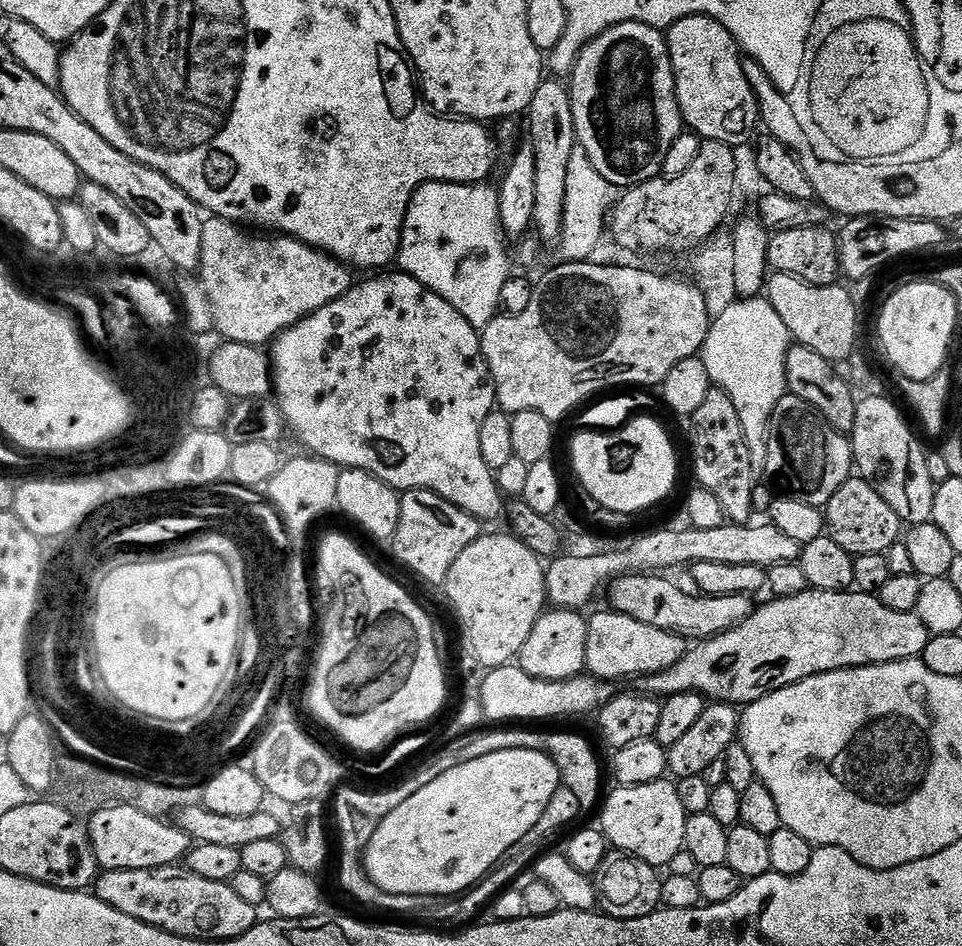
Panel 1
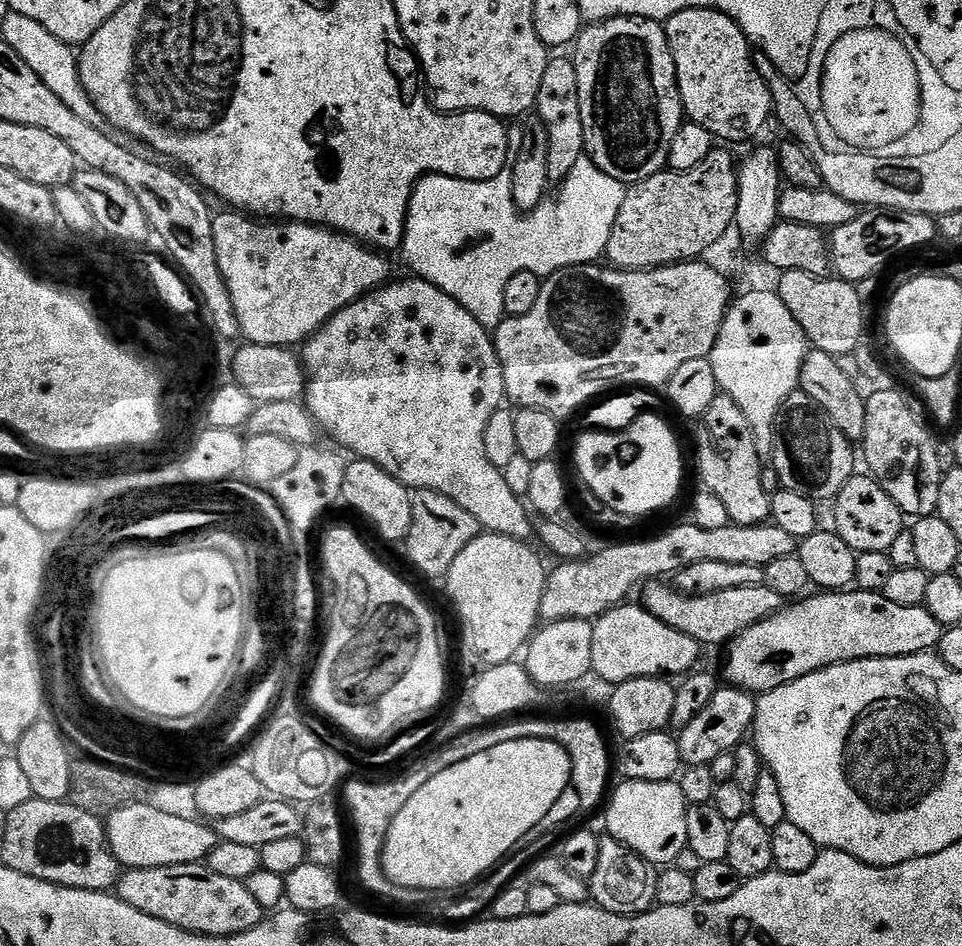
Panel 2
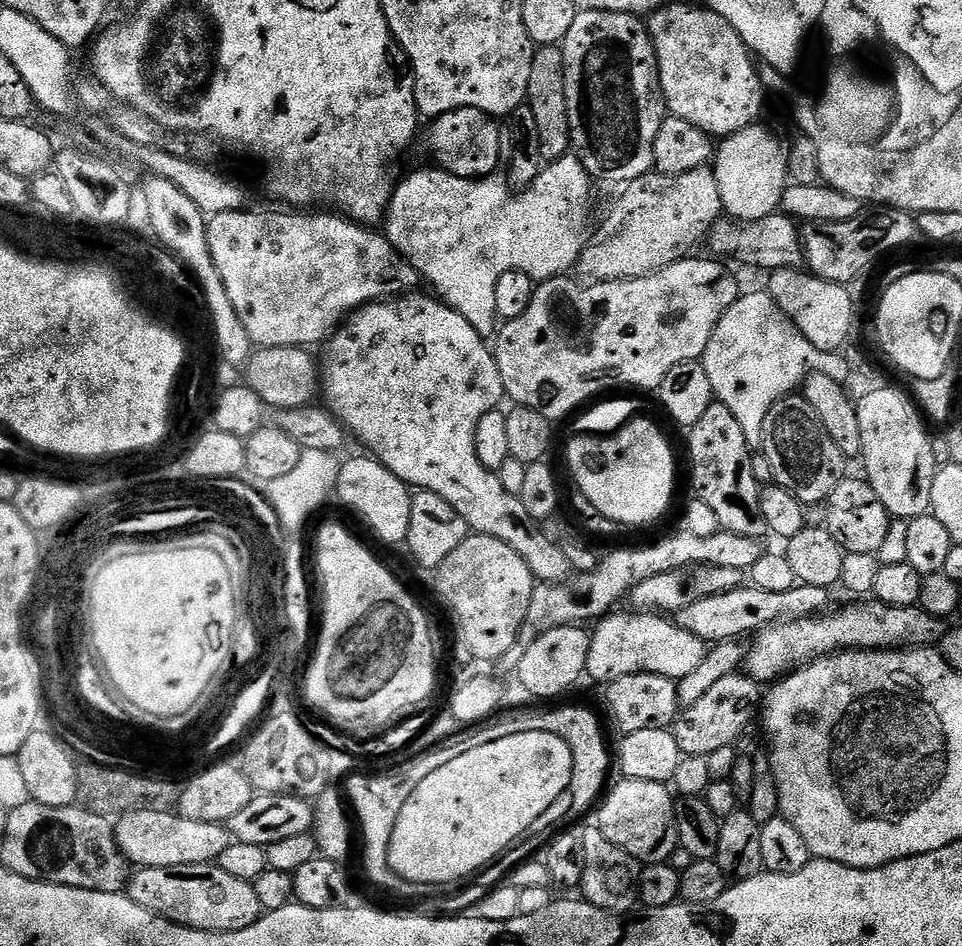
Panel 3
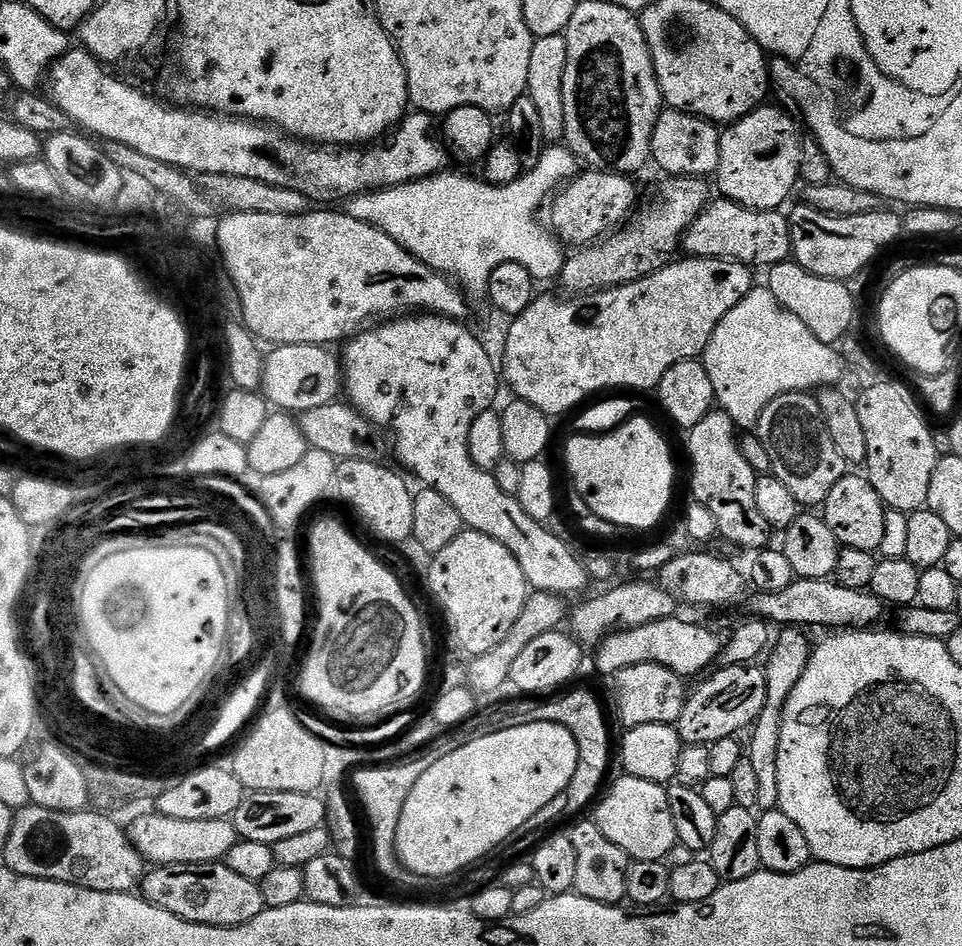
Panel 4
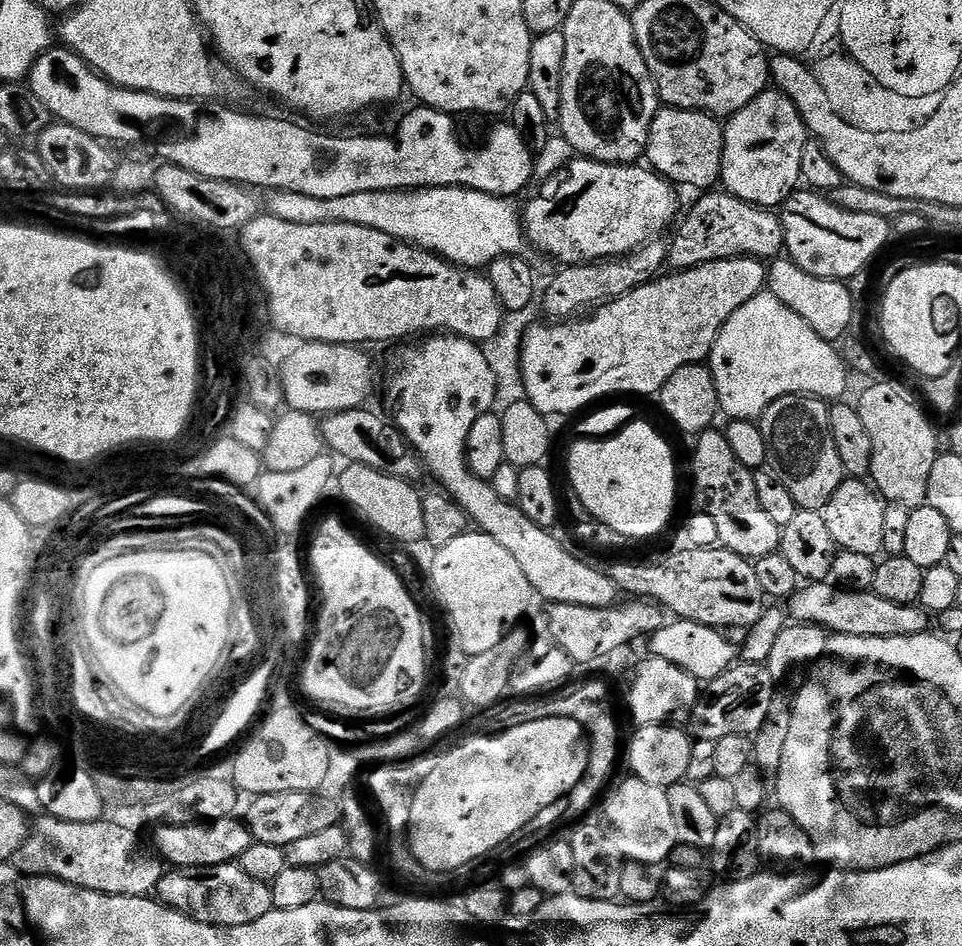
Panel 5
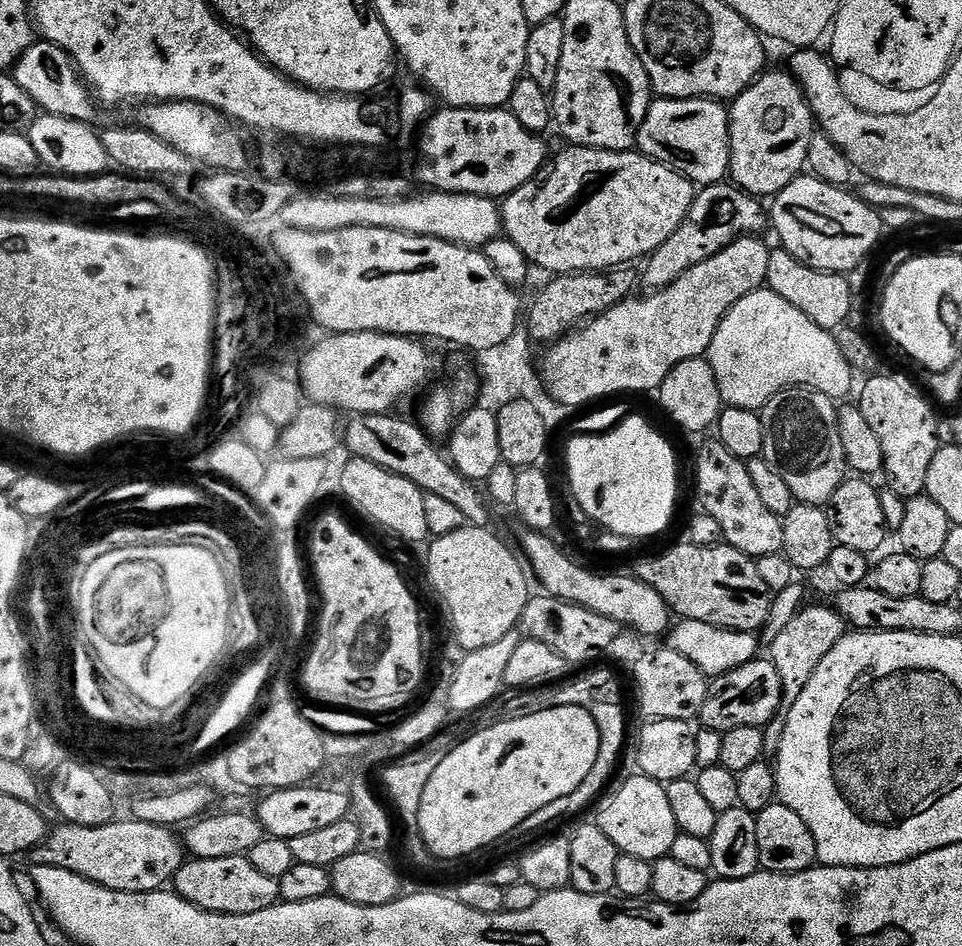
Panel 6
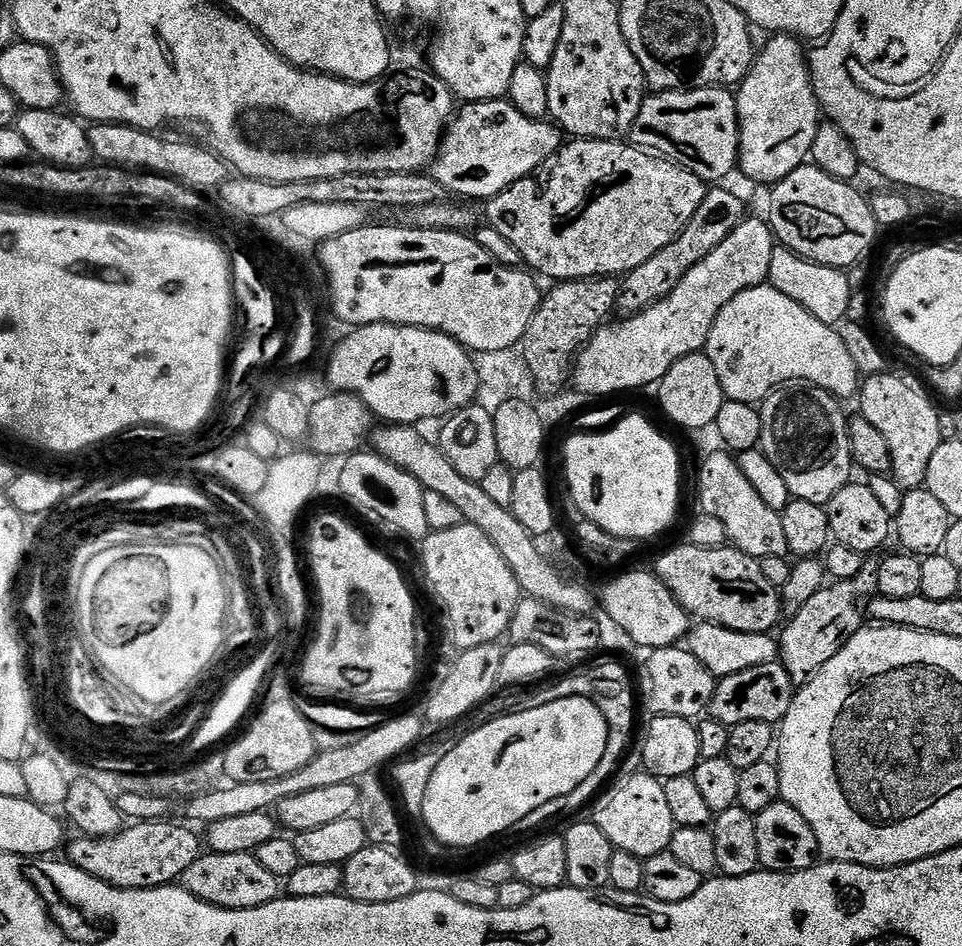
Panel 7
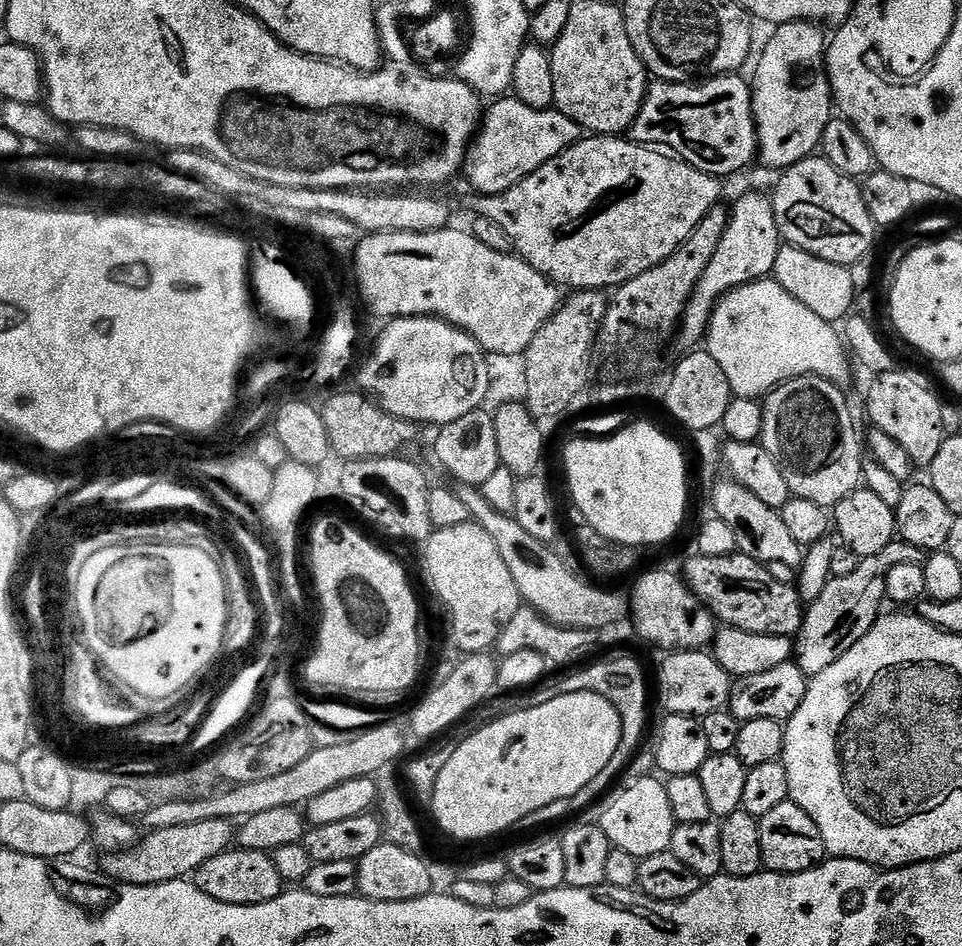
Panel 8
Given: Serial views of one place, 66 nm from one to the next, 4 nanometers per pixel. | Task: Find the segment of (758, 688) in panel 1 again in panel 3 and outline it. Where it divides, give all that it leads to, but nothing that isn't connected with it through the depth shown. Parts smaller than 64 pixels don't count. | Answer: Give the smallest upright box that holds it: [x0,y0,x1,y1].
[743,602,937,682]

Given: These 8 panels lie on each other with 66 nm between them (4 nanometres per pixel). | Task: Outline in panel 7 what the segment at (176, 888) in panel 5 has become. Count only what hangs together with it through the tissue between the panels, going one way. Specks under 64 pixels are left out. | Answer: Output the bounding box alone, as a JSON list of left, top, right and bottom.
[182,851,282,910]

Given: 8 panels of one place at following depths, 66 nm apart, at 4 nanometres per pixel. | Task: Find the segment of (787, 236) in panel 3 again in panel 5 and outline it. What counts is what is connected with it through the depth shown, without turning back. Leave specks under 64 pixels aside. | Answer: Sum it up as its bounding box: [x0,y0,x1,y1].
[666,190,785,269]

